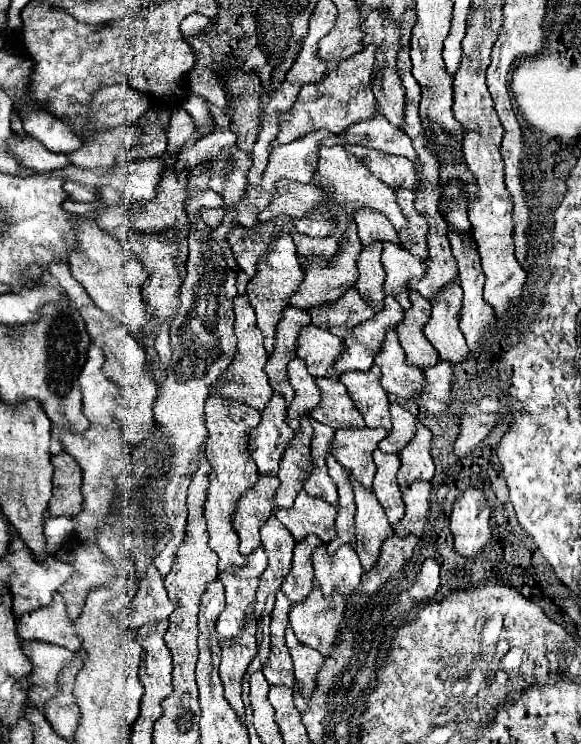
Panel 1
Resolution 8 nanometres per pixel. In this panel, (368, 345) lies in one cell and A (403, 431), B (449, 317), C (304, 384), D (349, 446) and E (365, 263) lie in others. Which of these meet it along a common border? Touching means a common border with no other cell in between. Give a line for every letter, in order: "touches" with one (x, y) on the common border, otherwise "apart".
A: apart
B: apart
C: apart
D: apart
E: touches (383, 305)

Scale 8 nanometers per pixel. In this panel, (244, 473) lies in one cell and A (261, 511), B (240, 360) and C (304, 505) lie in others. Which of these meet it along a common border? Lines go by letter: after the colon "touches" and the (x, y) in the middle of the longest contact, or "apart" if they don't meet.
A: touches (233, 519)
B: touches (251, 406)
C: apart

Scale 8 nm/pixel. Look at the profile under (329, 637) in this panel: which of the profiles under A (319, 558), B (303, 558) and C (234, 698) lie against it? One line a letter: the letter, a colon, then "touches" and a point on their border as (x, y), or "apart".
A: touches (324, 594)
B: touches (306, 596)
C: apart

